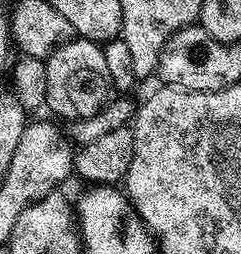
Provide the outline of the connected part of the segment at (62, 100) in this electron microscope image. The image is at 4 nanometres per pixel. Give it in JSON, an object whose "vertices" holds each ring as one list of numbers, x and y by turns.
{"vertices":[[79,36,65,40,48,55,44,67,46,106,57,114,57,119,77,120,94,116,109,101,110,83,106,72,106,56,101,43]]}

